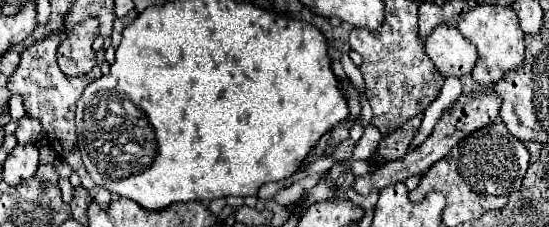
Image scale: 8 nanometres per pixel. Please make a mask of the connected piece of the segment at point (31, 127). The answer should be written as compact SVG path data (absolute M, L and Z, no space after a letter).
M22 117L20 123L18 123L18 129L16 129L16 137L18 137L18 143L26 143L26 141L38 141L42 137L42 125L38 119L34 117Z

